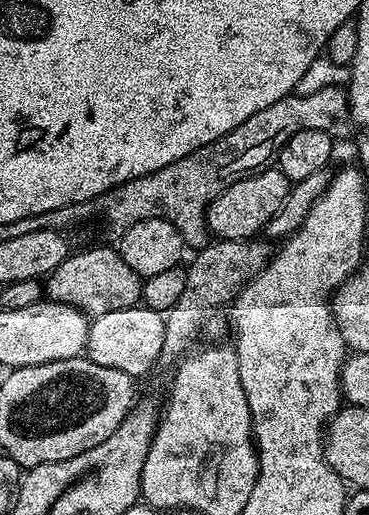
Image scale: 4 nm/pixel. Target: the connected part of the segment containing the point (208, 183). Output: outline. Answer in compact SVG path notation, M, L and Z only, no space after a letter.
M329 87L311 95L286 95L268 105L268 109L252 113L248 121L224 133L224 137L188 153L188 157L180 157L180 161L172 161L172 165L164 165L164 169L156 169L156 173L121 183L91 202L73 203L48 212L44 217L45 226L65 232L66 227L74 227L98 214L115 233L121 233L142 219L167 219L181 233L187 248L201 249L211 238L206 227L206 210L210 202L224 193L224 189L236 185L236 181L263 170L269 164L266 162L277 156L288 137L304 129L320 129L335 137L352 131L347 92L342 87Z

